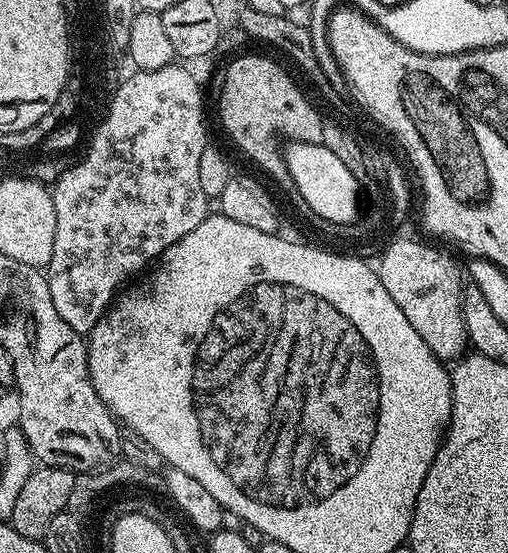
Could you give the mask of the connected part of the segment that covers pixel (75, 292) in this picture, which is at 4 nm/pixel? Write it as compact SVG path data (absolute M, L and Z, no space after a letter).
M172 63L168 67L160 67L158 71L131 72L131 77L117 86L105 106L107 109L102 117L105 125L102 125L100 132L97 133L94 152L86 159L86 164L82 166L71 164L70 168L64 171L62 178L52 186L56 209L56 240L52 243L52 259L44 266L44 272L48 291L52 291L52 303L56 306L56 312L60 314L60 319L64 319L64 323L68 323L68 327L72 327L72 331L83 335L91 333L99 319L106 315L116 294L127 284L125 281L133 273L141 274L143 272L141 269L146 264L149 266L157 262L164 250L172 247L172 243L184 239L188 231L196 231L196 227L200 227L202 220L208 216L208 209L206 209L208 198L200 187L200 154L208 147L206 117L202 114L202 89L198 86L197 79L185 68L189 69L185 64Z

